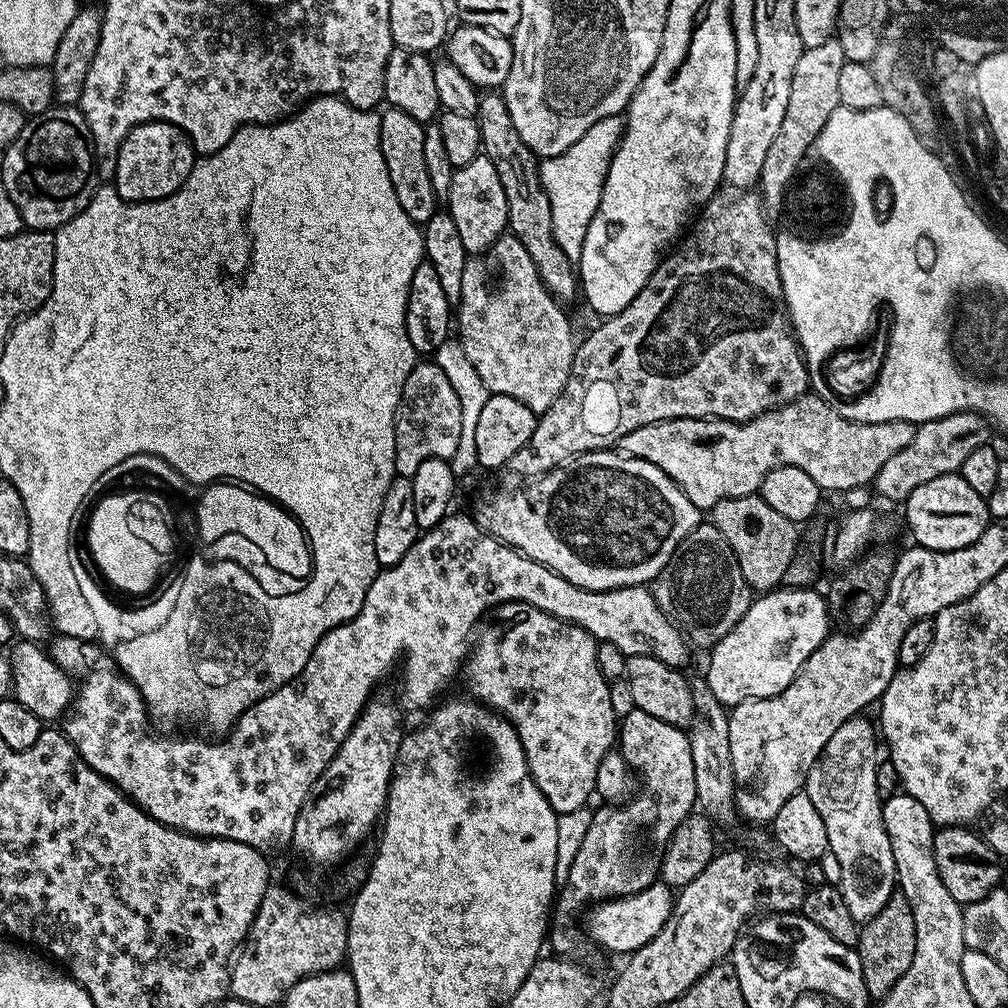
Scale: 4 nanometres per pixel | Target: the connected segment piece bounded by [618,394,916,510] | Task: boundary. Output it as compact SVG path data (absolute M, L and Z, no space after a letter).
M805 394L794 402L743 422L678 418L654 422L650 426L638 426L638 430L630 430L630 434L621 438L618 448L626 456L658 466L658 470L665 472L684 491L686 498L694 502L696 508L710 510L726 498L759 493L766 474L770 474L770 470L778 466L798 466L798 470L806 470L806 474L810 474L810 478L814 478L814 482L818 482L818 486L825 493L848 492L851 488L862 487L863 484L871 485L878 470L886 466L886 461L894 458L898 450L910 446L910 438L914 438L915 433L916 425L905 420L887 420L881 424L863 424L847 420L820 396Z

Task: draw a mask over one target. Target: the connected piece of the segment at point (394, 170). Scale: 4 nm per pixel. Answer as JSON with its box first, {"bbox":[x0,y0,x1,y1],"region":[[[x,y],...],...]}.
{"bbox":[379,106,438,226],"region":[[[391,106],[385,107],[379,113],[379,118],[380,149],[382,158],[386,158],[386,170],[390,174],[394,194],[398,197],[402,210],[406,210],[415,224],[422,226],[438,210],[438,197],[434,186],[430,186],[430,174],[426,171],[426,158],[422,154],[425,125],[410,118],[410,114]]]}

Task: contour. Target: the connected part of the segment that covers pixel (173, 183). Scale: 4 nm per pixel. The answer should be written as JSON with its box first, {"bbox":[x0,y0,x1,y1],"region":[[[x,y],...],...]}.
{"bbox":[114,120,198,204],"region":[[[152,120],[126,134],[118,150],[114,186],[123,200],[135,204],[143,200],[161,200],[179,190],[197,159],[198,153],[192,147],[187,132],[173,124]]]}

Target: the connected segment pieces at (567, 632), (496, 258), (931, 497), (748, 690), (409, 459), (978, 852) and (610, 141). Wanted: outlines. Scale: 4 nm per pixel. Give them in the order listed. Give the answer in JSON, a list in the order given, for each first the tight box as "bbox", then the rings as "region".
[{"bbox":[462,602,618,813],"region":[[[527,602],[501,604],[494,615],[500,621],[485,623],[475,633],[474,643],[465,659],[462,680],[464,676],[467,695],[499,712],[515,726],[526,754],[528,773],[556,813],[585,807],[596,791],[599,763],[618,740],[618,718],[614,706],[610,706],[610,684],[598,666],[598,642],[582,626],[559,620]]]},{"bbox":[454,234,577,413],"region":[[[511,234],[499,236],[482,253],[469,255],[466,270],[462,270],[462,294],[454,312],[455,327],[460,327],[458,339],[466,358],[482,378],[489,393],[509,396],[525,404],[534,413],[542,413],[562,394],[572,372],[577,341],[572,341],[572,324],[551,296],[534,266],[534,258],[526,254],[526,246]]]},{"bbox":[903,473,990,552],"region":[[[957,473],[942,474],[942,478],[933,478],[918,486],[903,501],[904,516],[908,519],[908,528],[917,545],[939,552],[950,550],[962,550],[980,537],[990,523],[988,514],[988,502],[983,496],[966,483]]]},{"bbox":[706,586,830,706],"region":[[[781,586],[757,595],[742,618],[711,649],[706,679],[714,698],[725,706],[778,694],[790,686],[800,667],[830,635],[828,602],[811,587]]]},{"bbox":[396,362,462,478],"region":[[[435,362],[416,363],[406,378],[396,411],[397,473],[410,478],[430,458],[451,461],[458,450],[458,438],[462,438],[462,406],[458,406],[454,386]]]},{"bbox":[932,826,1001,906],"region":[[[944,826],[936,832],[932,843],[934,862],[938,866],[938,874],[950,890],[950,898],[957,900],[961,906],[967,906],[986,898],[994,889],[1001,887],[1001,857],[990,847],[983,835],[972,833],[968,826]]]},{"bbox":[539,115,624,262],"region":[[[623,115],[602,118],[602,122],[594,122],[594,126],[590,126],[590,130],[586,130],[586,134],[582,134],[582,138],[578,138],[578,142],[570,146],[570,150],[557,156],[545,156],[539,161],[540,181],[546,190],[546,198],[550,198],[550,214],[554,218],[554,238],[573,262],[580,259],[586,230],[598,210],[598,202],[602,198],[602,186],[606,182],[612,156],[620,147],[620,139],[624,136],[624,121]]]}]

